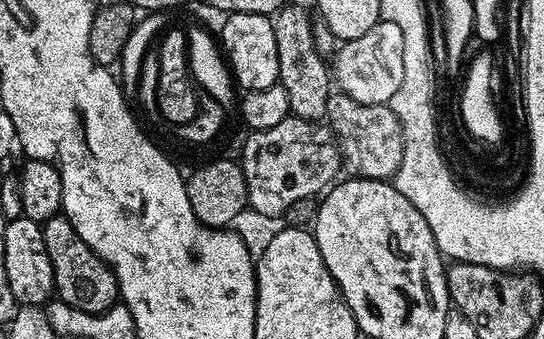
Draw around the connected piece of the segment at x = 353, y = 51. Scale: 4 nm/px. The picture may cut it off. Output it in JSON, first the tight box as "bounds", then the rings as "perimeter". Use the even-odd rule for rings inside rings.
{"bounds":[335,20,405,104],"perimeter":[[[378,20],[375,26],[371,26],[371,30],[367,30],[367,34],[363,34],[363,38],[344,41],[335,52],[335,56],[337,56],[335,80],[338,85],[341,83],[340,91],[355,102],[389,104],[392,101],[395,90],[399,90],[399,86],[405,83],[403,52],[403,30],[399,30],[399,26],[395,26],[395,22],[390,20]]]}

